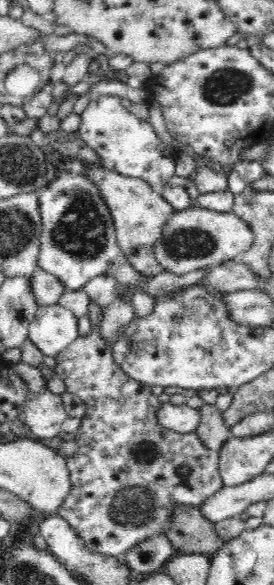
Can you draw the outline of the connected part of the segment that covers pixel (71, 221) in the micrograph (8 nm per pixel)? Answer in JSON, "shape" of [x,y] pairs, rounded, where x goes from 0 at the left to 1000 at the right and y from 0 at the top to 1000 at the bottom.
{"shape":[[[245,289],[219,291],[212,301],[139,328],[153,397],[135,456],[208,472],[230,482],[237,499],[303,492],[343,474],[401,470],[427,475],[434,485],[464,487],[489,497],[515,494],[566,511],[595,501],[639,504],[682,491],[726,485],[766,462],[755,456],[639,470],[599,460],[569,472],[507,468],[478,448],[464,446],[423,410],[416,374],[339,308],[296,296],[266,297]]]}

